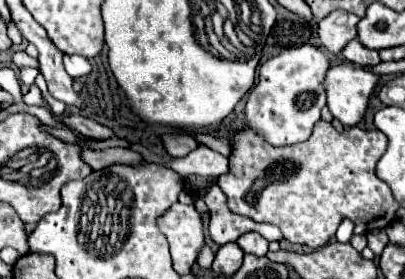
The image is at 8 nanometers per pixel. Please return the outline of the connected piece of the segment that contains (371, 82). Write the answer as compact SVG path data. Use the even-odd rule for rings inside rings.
M348 62L336 64L328 70L324 82L328 108L332 116L344 124L344 128L352 128L364 118L378 80L380 76L376 72Z

